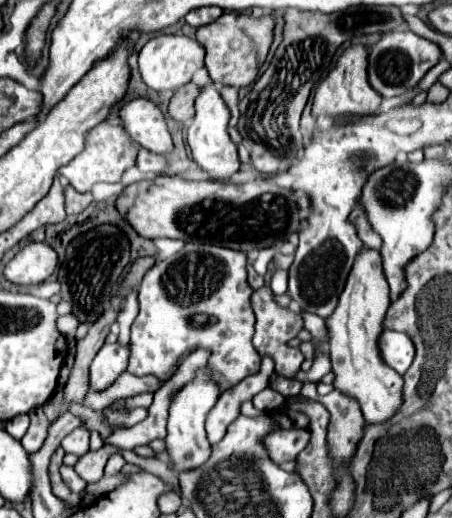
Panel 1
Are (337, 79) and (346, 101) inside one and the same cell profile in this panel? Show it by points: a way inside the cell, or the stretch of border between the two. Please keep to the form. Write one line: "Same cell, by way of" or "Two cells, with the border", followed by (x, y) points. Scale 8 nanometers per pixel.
Same cell, by way of (339, 90)

